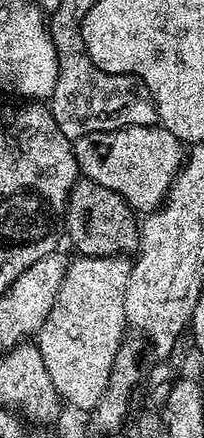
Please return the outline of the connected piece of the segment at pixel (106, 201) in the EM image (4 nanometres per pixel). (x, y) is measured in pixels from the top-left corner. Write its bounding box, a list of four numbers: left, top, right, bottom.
[63,180,140,257]

